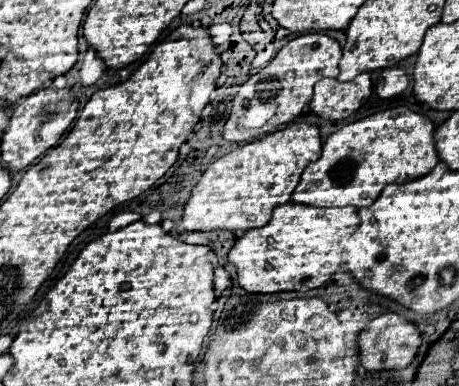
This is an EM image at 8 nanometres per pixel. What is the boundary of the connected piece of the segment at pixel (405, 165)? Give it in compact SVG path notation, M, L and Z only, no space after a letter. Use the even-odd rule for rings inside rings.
M404 106L382 110L370 118L342 126L328 136L322 156L312 162L292 194L292 202L306 206L368 208L388 184L404 184L426 176L438 164L434 124Z

